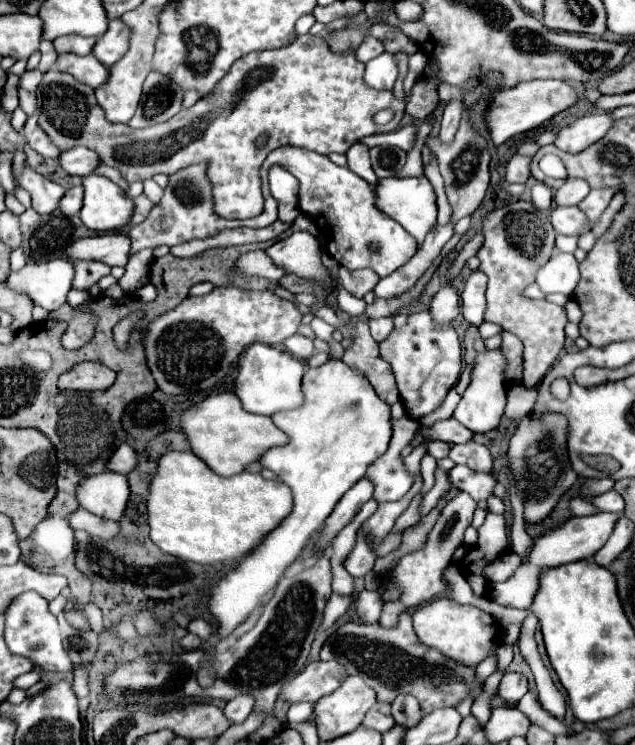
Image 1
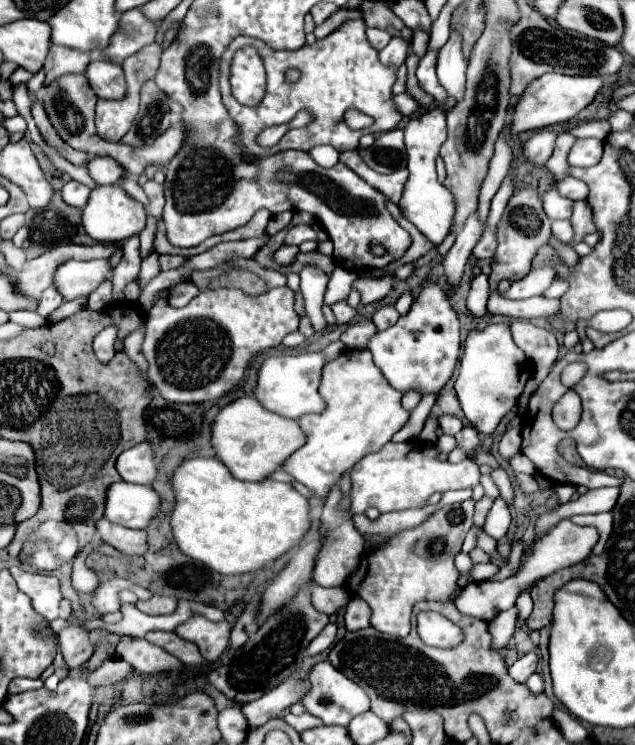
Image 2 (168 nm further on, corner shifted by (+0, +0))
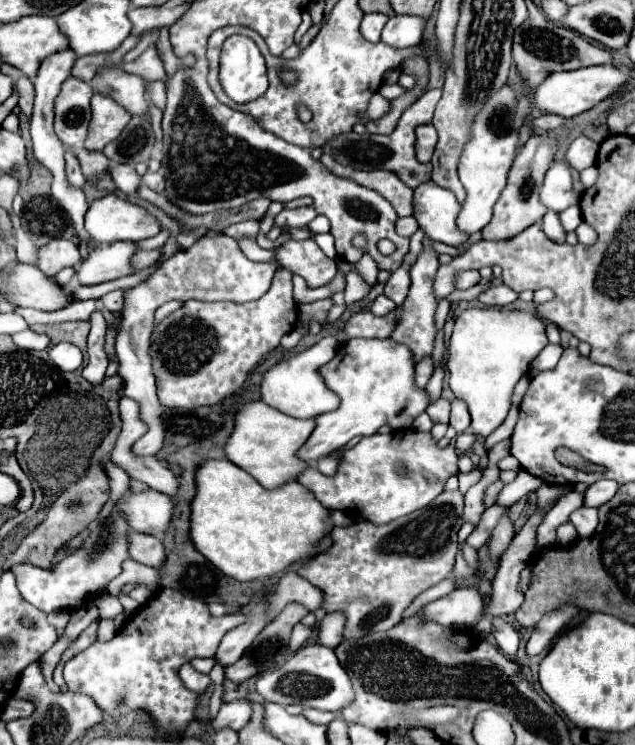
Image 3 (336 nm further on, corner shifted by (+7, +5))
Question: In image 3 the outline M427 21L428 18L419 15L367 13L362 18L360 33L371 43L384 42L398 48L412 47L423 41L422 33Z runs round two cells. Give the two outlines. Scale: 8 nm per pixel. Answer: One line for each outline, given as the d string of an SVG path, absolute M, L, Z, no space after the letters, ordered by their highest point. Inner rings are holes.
M385 13L364 14L360 25L360 33L371 43L381 42L381 31L388 22L389 15Z
M394 14L381 31L381 42L392 47L405 48L419 45L423 41L428 18L419 15Z

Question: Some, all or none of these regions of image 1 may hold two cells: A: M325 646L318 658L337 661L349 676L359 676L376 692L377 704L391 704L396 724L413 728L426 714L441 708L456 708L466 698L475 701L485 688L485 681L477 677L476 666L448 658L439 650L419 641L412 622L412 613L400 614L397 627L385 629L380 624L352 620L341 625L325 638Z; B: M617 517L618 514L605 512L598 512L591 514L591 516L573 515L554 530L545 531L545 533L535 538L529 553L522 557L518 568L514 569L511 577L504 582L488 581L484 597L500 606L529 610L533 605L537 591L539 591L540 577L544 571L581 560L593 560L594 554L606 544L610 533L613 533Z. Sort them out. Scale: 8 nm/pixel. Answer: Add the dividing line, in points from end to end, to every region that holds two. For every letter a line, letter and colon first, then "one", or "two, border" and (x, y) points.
A: two, border (391, 705), (399, 694), (409, 694), (426, 713)
B: one

